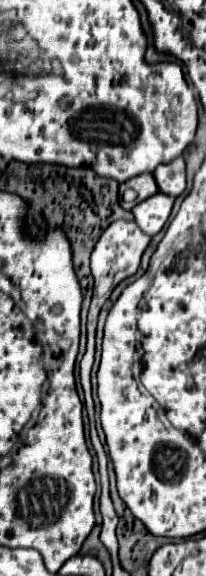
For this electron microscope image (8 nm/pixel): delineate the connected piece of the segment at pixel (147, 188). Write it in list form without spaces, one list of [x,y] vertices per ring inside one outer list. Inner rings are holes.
[[[153,174],[135,176],[133,180],[127,180],[125,184],[119,184],[119,204],[121,204],[123,210],[131,210],[135,204],[143,202],[145,198],[149,198],[149,196],[153,196],[153,194],[157,194],[157,192],[159,192],[159,188],[157,188],[157,184],[155,184],[155,180],[153,180]],[[127,188],[131,188],[131,190],[137,192],[137,198],[135,198],[133,202],[125,202],[125,200],[123,200],[123,192],[125,192]]]

